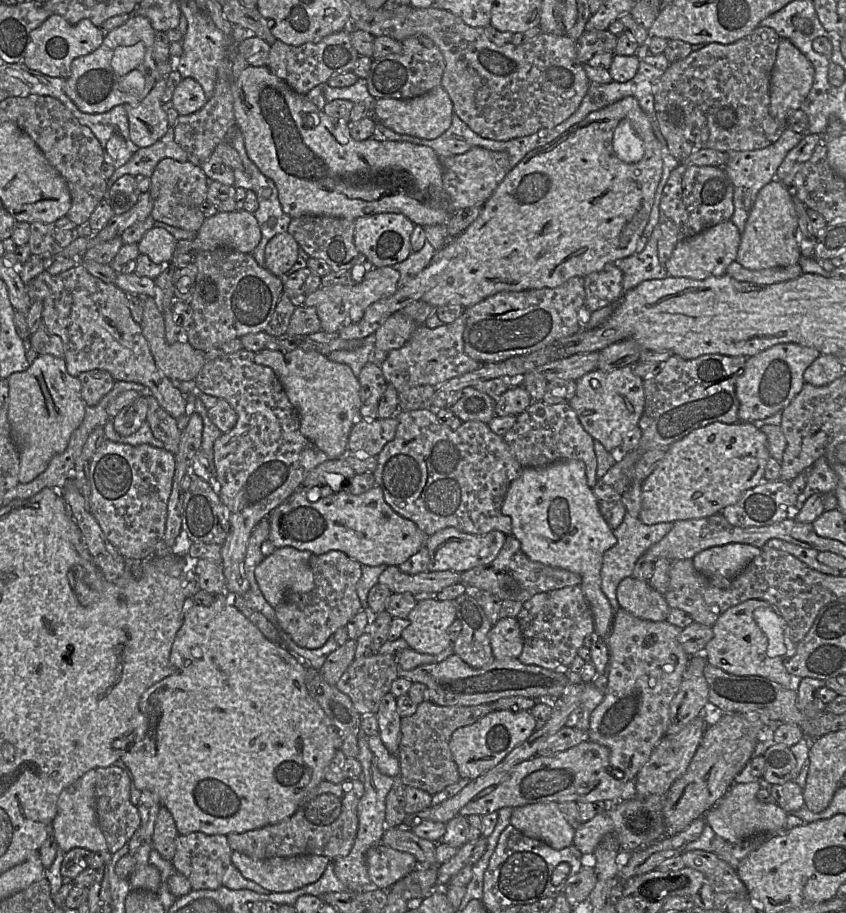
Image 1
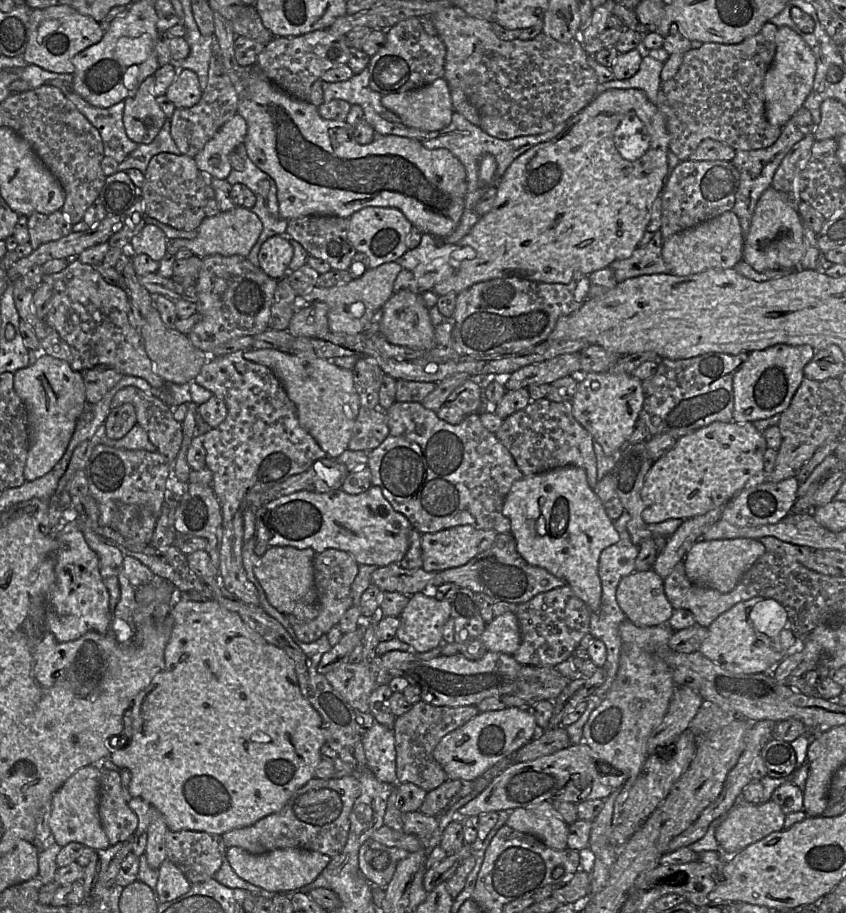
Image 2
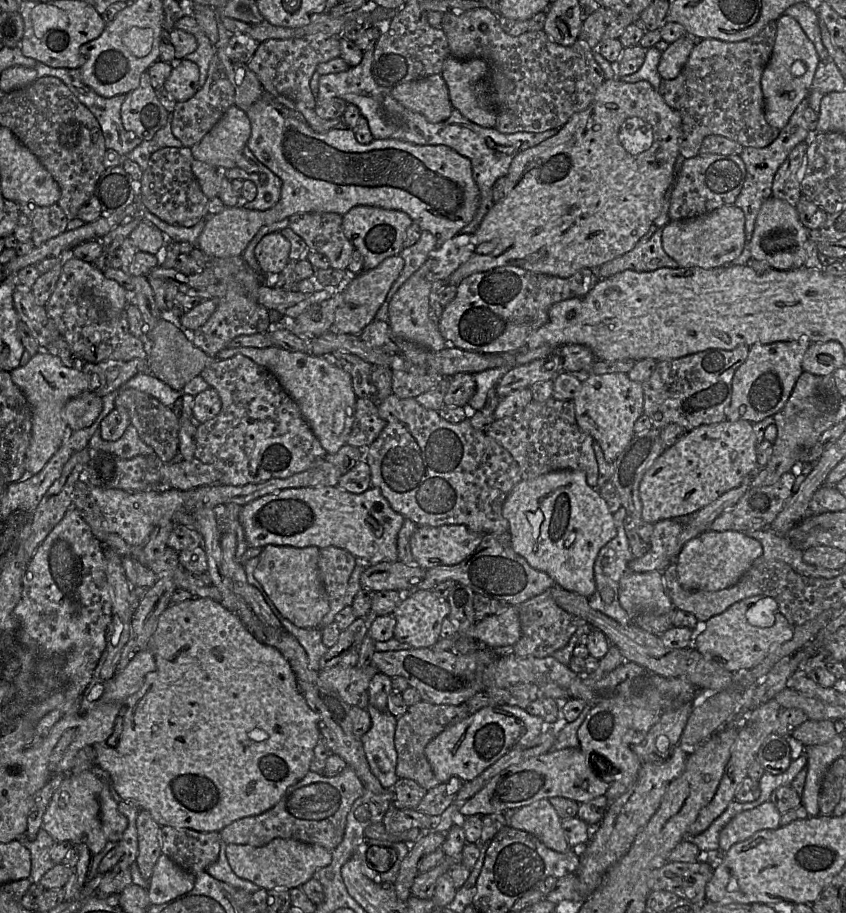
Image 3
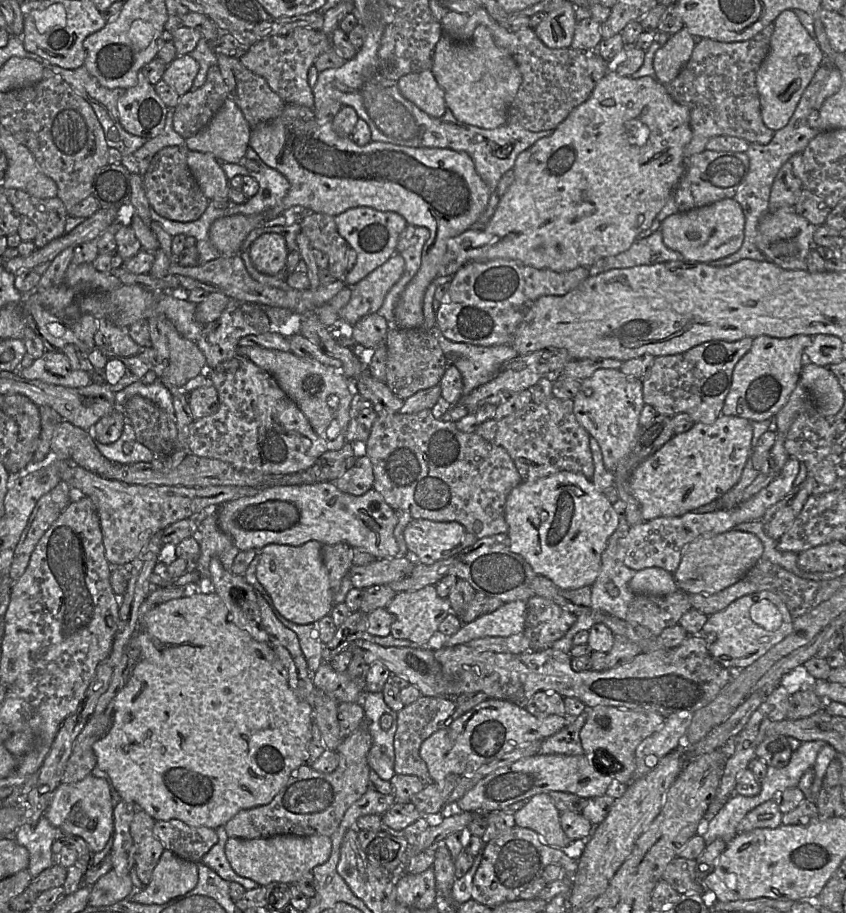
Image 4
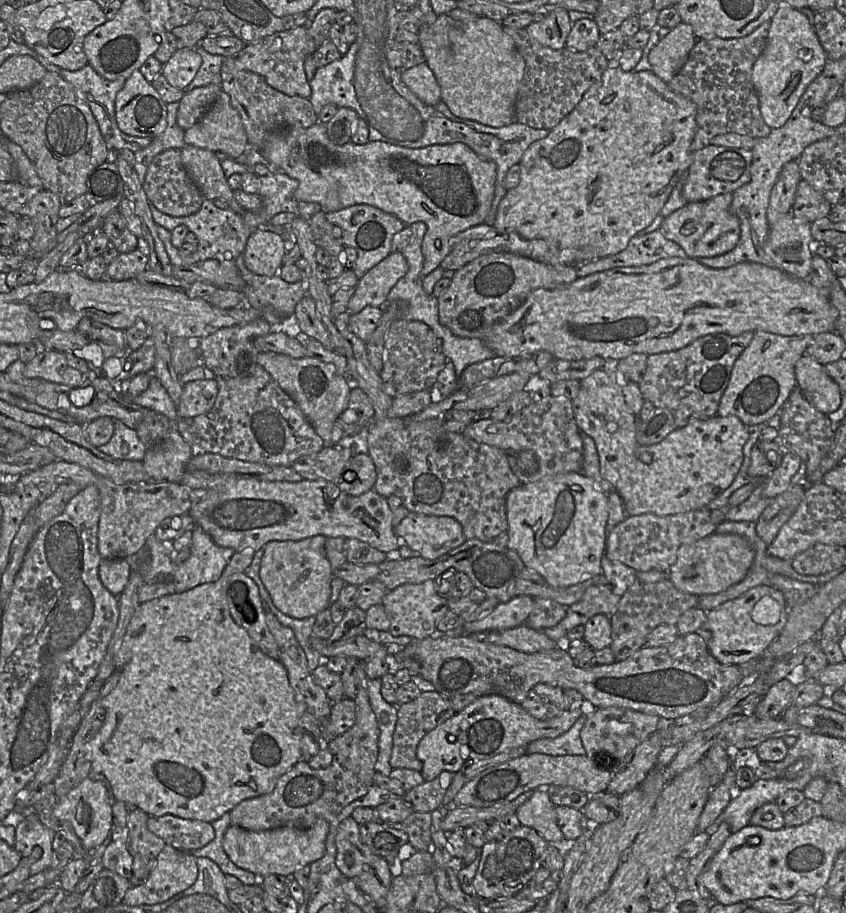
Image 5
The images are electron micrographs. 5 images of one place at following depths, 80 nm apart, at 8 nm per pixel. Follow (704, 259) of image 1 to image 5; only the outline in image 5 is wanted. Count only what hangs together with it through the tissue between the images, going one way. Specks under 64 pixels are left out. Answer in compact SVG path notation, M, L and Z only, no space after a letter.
M732 193L686 203L665 217L659 229L662 235L680 245L689 258L714 257L735 248L740 238L740 221L731 210Z

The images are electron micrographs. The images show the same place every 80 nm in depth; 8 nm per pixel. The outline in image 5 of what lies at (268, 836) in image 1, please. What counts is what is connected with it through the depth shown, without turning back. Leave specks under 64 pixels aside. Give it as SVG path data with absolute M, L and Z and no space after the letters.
M361 680L353 700L356 704L354 725L326 743L326 748L333 756L331 764L326 768L313 769L300 759L279 777L271 792L238 803L229 812L230 825L250 831L265 831L286 826L306 829L319 818L331 822L345 806L368 792L376 773L374 765L378 756L380 730L370 705L367 684Z

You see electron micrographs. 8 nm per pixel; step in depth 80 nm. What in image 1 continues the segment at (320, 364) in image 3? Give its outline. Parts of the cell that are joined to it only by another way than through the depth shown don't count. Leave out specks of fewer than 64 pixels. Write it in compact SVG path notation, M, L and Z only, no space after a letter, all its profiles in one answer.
M263 349L255 352L256 364L271 368L290 403L298 412L300 432L322 450L329 459L336 460L348 454L351 430L360 417L361 386L352 369L345 364L330 361L325 355L296 349L289 352Z

